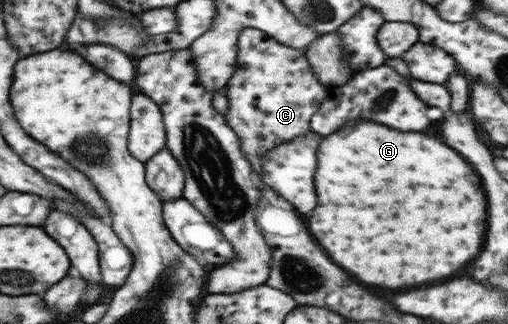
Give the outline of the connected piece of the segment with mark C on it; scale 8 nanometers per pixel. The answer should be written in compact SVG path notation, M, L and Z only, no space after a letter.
M243 29L239 33L237 45L237 69L222 92L229 98L229 113L225 113L225 119L241 140L241 152L253 164L254 171L260 177L263 154L267 150L309 132L311 116L326 98L326 87L315 77L304 52L281 45L264 31Z

